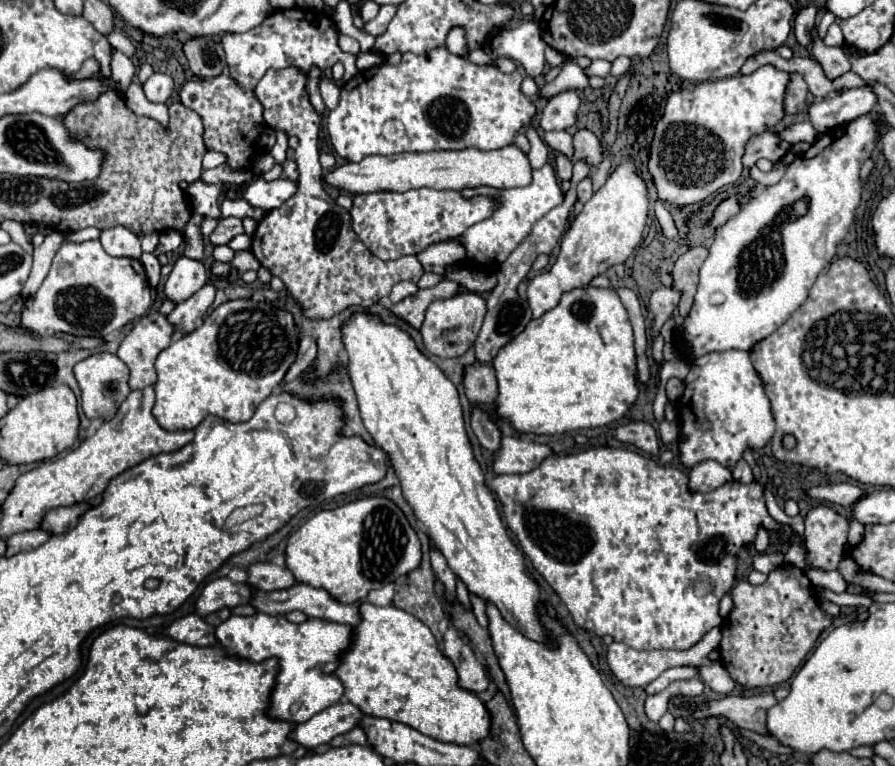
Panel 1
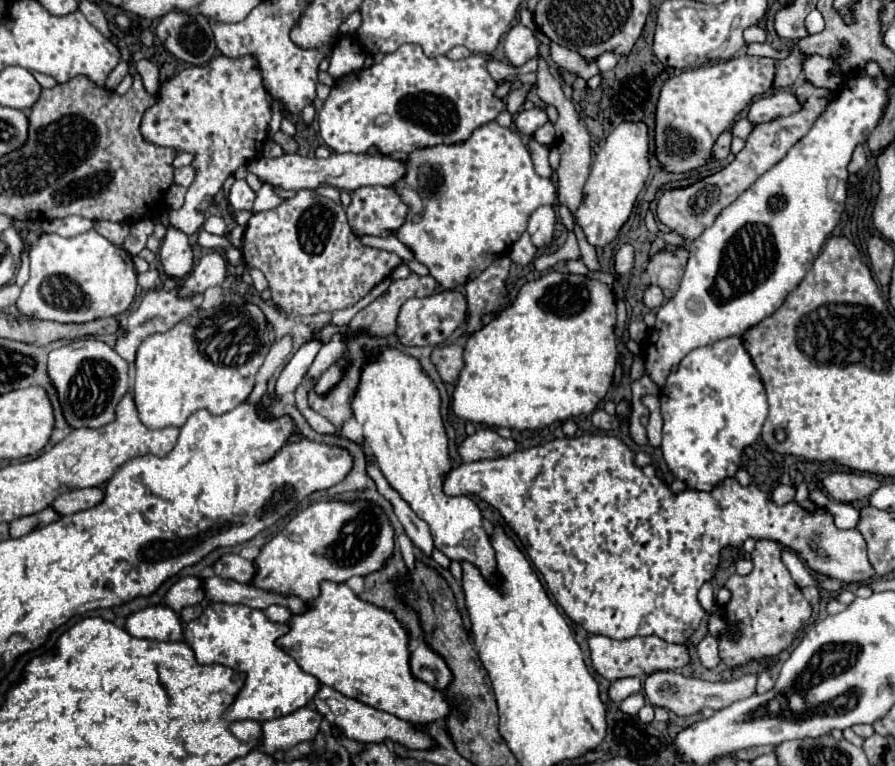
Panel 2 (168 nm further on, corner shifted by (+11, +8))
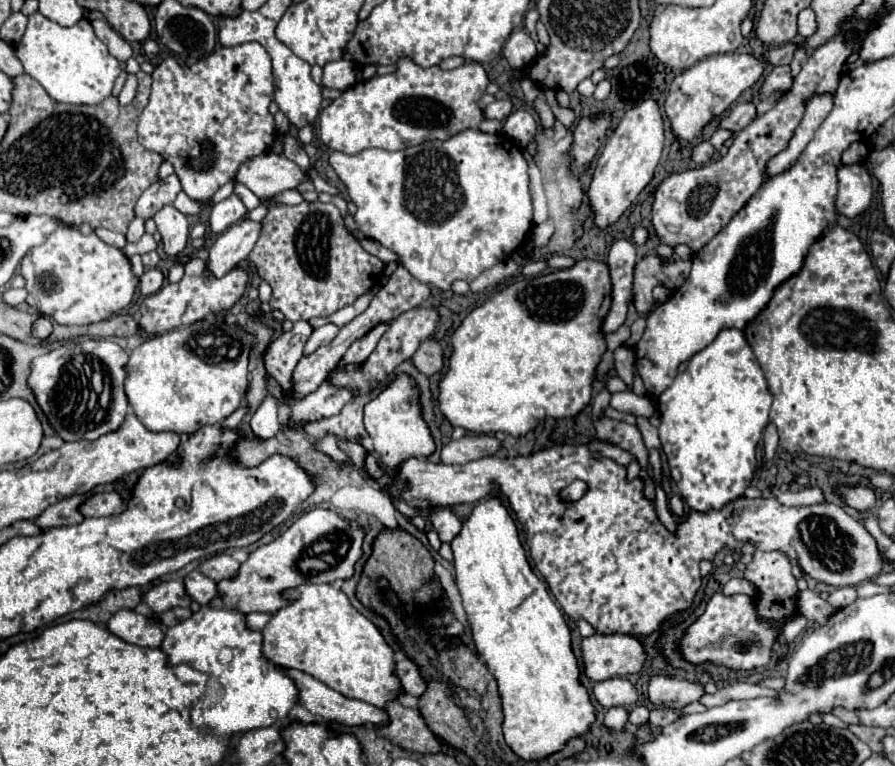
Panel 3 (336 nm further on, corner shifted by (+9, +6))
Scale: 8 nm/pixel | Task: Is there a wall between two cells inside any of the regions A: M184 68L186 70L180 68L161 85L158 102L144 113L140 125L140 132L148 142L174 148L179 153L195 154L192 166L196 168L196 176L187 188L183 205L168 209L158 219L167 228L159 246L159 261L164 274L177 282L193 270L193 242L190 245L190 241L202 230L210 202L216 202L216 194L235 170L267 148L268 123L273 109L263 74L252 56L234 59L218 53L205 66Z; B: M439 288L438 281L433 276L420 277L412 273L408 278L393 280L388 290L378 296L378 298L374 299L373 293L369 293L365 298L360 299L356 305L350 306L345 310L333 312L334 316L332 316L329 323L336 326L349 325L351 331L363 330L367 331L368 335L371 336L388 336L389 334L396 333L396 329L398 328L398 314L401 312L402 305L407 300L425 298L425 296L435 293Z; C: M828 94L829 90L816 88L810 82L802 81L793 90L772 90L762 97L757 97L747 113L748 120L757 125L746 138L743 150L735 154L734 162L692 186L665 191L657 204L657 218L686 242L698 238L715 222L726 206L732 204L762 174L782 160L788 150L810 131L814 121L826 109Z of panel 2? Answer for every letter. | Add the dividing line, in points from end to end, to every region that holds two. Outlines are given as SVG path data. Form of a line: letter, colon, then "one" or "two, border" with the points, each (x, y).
A: two, border (168, 212), (167, 218), (169, 223), (190, 238)
B: two, border (373, 300), (361, 309), (348, 322), (349, 324)
C: two, border (793, 90), (801, 102), (801, 109), (799, 111), (757, 124)

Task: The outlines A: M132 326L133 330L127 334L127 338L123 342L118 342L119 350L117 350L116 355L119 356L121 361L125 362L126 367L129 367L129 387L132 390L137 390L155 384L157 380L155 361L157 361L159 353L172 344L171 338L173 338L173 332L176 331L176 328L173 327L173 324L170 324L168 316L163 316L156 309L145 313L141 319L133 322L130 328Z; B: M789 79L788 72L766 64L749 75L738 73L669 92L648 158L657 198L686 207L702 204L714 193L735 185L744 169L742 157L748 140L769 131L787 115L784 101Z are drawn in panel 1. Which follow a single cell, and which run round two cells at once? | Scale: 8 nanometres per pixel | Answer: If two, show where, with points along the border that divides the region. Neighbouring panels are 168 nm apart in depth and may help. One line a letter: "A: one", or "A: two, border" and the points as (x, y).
A: one
B: one

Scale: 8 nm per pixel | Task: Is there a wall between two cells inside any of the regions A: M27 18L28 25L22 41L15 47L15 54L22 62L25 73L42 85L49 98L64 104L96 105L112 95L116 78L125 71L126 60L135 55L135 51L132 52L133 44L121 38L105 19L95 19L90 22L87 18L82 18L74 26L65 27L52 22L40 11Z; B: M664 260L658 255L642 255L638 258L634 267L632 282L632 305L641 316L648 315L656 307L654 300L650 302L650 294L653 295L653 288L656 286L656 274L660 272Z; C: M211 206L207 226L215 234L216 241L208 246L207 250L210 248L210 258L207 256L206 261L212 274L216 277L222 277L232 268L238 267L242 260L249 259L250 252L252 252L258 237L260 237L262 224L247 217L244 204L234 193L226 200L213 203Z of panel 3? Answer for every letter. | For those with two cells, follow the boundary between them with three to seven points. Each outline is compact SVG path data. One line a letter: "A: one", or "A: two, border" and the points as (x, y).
A: two, border (91, 22), (93, 33), (107, 51), (113, 57), (125, 62)
B: one
C: two, border (246, 217), (242, 217), (216, 236)

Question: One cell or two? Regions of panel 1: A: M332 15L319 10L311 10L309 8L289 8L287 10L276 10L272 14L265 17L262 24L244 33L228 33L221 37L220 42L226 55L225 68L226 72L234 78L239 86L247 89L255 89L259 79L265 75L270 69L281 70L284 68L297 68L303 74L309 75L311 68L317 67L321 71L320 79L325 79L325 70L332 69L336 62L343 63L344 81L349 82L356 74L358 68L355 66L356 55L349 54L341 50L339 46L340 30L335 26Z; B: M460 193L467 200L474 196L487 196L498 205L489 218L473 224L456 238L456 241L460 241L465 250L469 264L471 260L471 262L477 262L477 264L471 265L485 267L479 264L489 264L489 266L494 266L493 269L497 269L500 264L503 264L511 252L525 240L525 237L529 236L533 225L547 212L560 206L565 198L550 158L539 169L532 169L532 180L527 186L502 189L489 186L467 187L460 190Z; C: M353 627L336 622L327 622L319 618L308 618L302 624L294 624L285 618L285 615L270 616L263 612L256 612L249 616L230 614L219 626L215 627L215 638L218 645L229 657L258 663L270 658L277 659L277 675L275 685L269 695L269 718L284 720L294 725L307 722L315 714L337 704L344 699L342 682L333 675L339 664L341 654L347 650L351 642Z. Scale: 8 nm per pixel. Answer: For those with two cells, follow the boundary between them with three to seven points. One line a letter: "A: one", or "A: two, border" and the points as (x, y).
A: one
B: one
C: one

